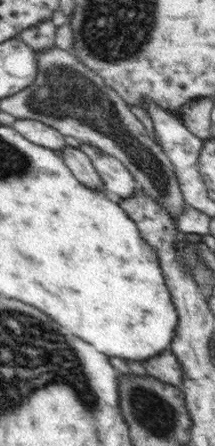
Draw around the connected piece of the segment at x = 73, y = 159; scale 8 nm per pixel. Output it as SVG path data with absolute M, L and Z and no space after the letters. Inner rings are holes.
M67 145L58 154L77 178L77 181L91 190L108 194L101 176L93 166L92 160L81 149Z

